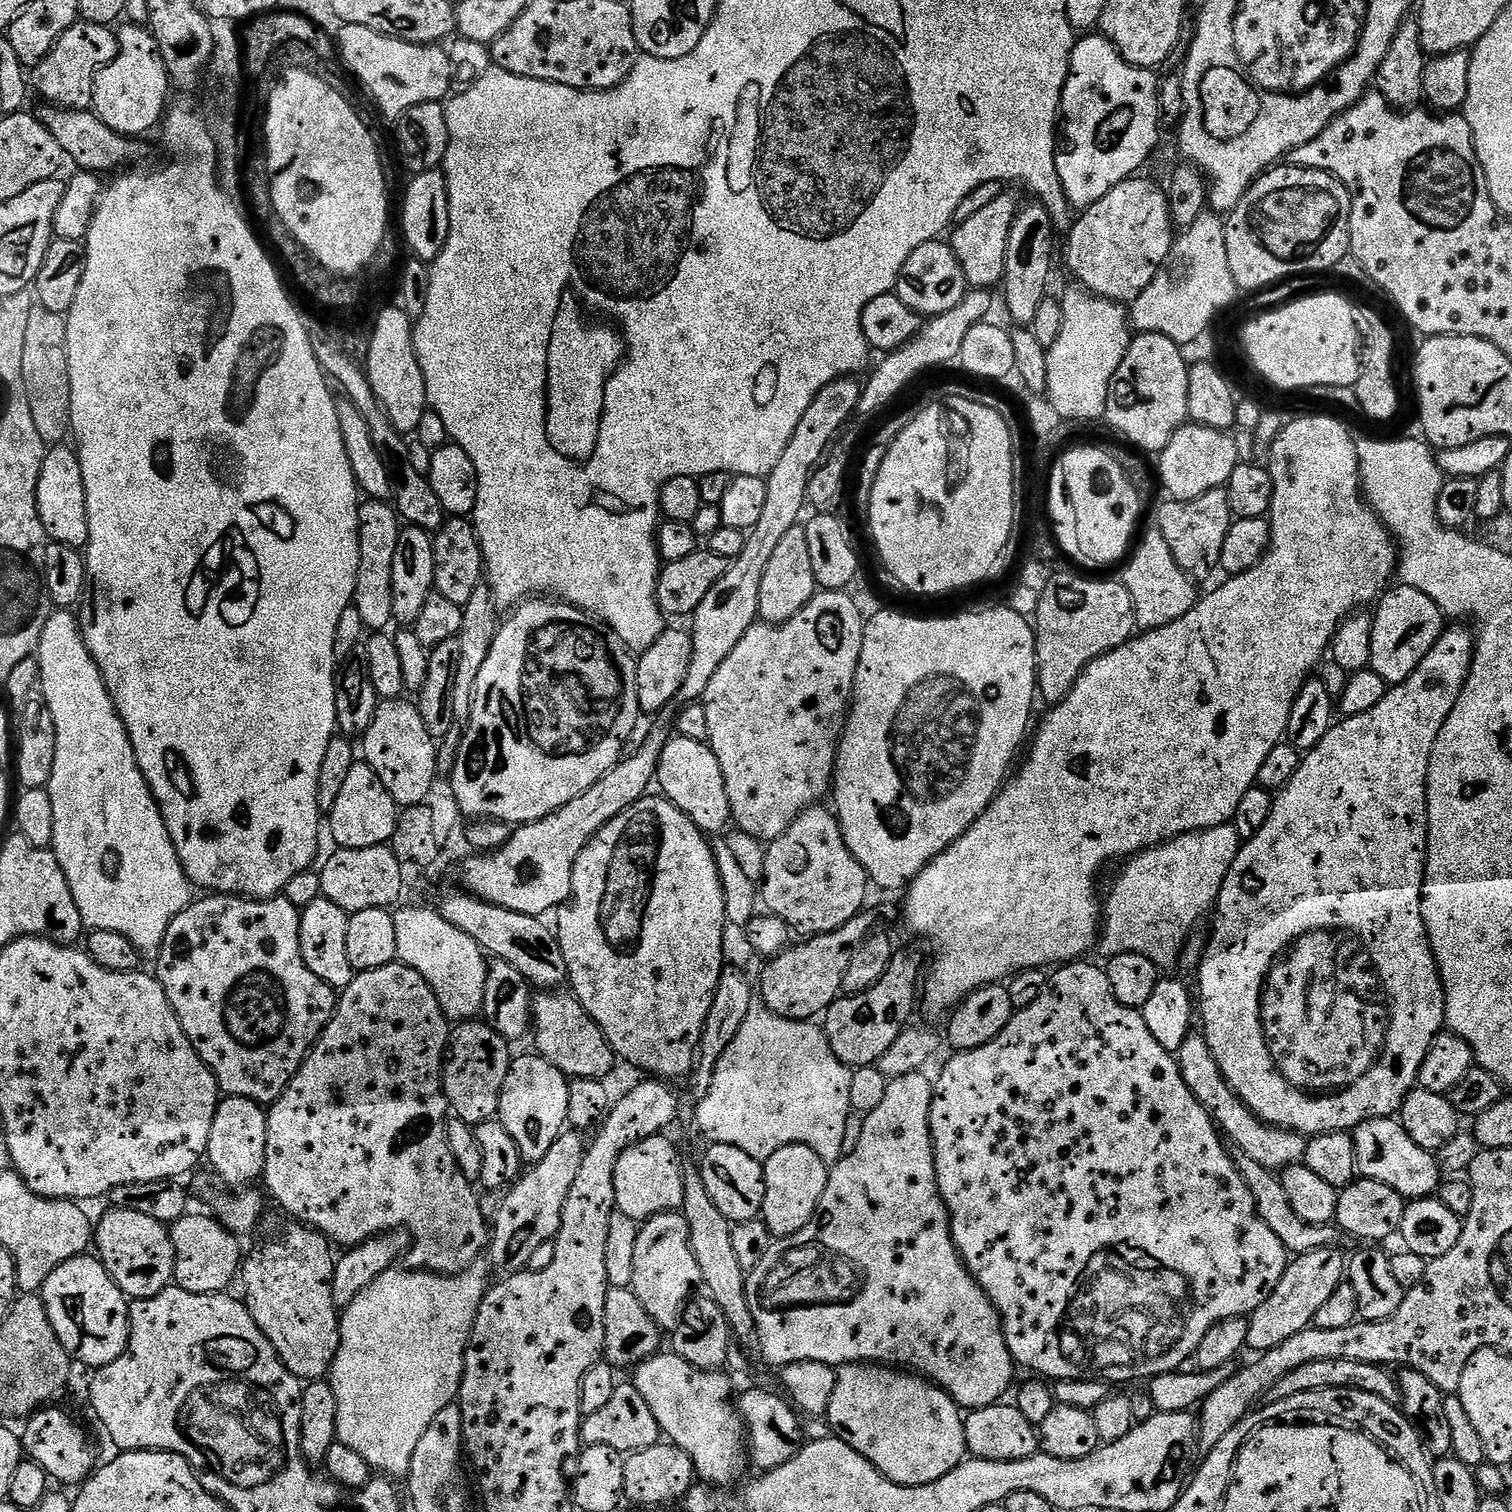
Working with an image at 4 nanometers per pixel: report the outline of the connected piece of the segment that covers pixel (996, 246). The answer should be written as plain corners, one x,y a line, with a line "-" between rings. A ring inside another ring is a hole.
1002,194
985,206
978,214
973,214
967,222
962,222
950,237
950,243
958,262
962,262
962,274
972,290
992,290
1003,281
1006,266
1006,246
1010,242
1010,226
1018,211
1018,203
1012,196

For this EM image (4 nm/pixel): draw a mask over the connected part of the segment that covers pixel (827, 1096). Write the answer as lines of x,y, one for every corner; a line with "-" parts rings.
753,1002
738,1036
719,1058
711,1084
701,1095
696,1122
709,1143
736,1146
761,1162
782,1150
782,1146
801,1144
810,1146
824,1164
831,1166
844,1157
849,1143
848,1119
854,1116
850,1102
852,1073
853,1069
830,1050
828,1035
819,1023
782,1018
764,1003

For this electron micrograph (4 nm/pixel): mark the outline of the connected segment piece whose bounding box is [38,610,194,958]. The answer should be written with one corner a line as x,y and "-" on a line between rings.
56,610
48,617
46,626
42,630
38,649
39,656
41,688
39,691
50,710
50,718
54,718
54,730
56,731
54,770
46,785
46,790
50,794
50,802
54,806
54,838
50,850
58,858
58,866
62,866
62,874
66,874
66,882
70,882
70,894
74,894
74,906
78,906
78,910
82,914
85,929
114,930
114,934
122,934
122,938
130,938
130,942
134,942
134,946
145,957
155,957
166,938
166,930
170,930
170,922
178,914
182,914
182,910
186,910
192,903
194,885
184,872
182,862
178,858
178,850
170,838
170,830
166,830
166,822
162,818
158,802
138,766
138,758
134,758
134,746
130,742
130,738
126,734
126,726
106,690
106,682
86,646
84,633
80,631
79,619
71,611

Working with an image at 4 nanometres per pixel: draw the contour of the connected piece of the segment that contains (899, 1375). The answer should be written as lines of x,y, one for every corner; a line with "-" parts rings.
846,1364
837,1371
834,1395
826,1409
826,1421
831,1435
846,1442
862,1458
866,1458
883,1476
906,1486
929,1484
942,1474
950,1474
954,1466
969,1455
964,1433
964,1416
960,1405
952,1397
936,1387
931,1380
908,1370
897,1370
879,1364

